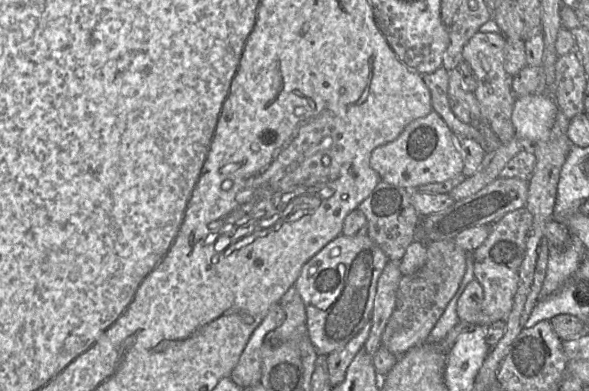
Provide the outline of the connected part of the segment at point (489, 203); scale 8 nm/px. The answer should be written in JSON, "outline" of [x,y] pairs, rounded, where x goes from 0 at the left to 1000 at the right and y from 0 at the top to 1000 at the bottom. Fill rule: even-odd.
{"outline":[[[842,455],[810,494],[774,514],[767,527],[723,555],[715,555],[706,614],[722,624],[769,611],[784,591],[815,575],[834,575],[857,547],[891,529],[896,504],[898,458]]]}

